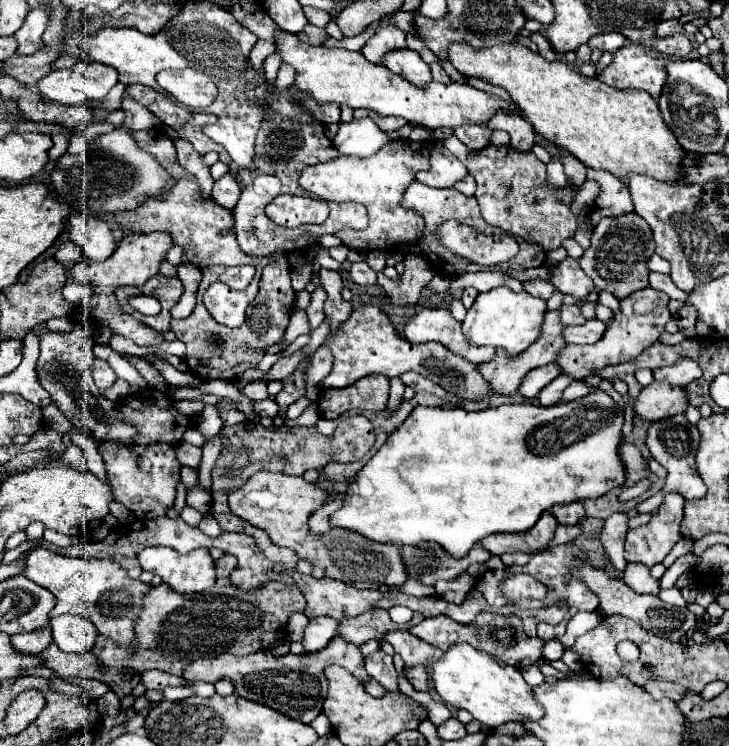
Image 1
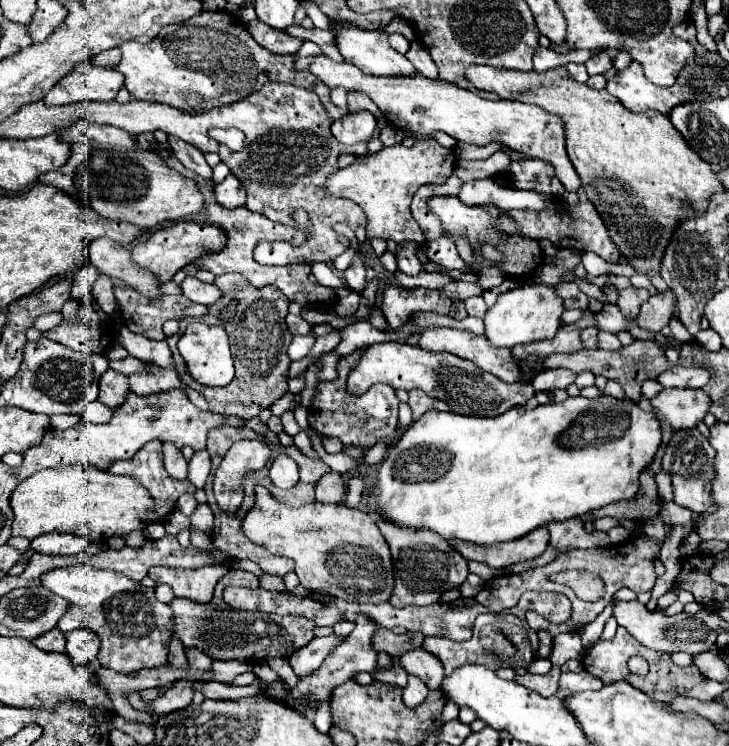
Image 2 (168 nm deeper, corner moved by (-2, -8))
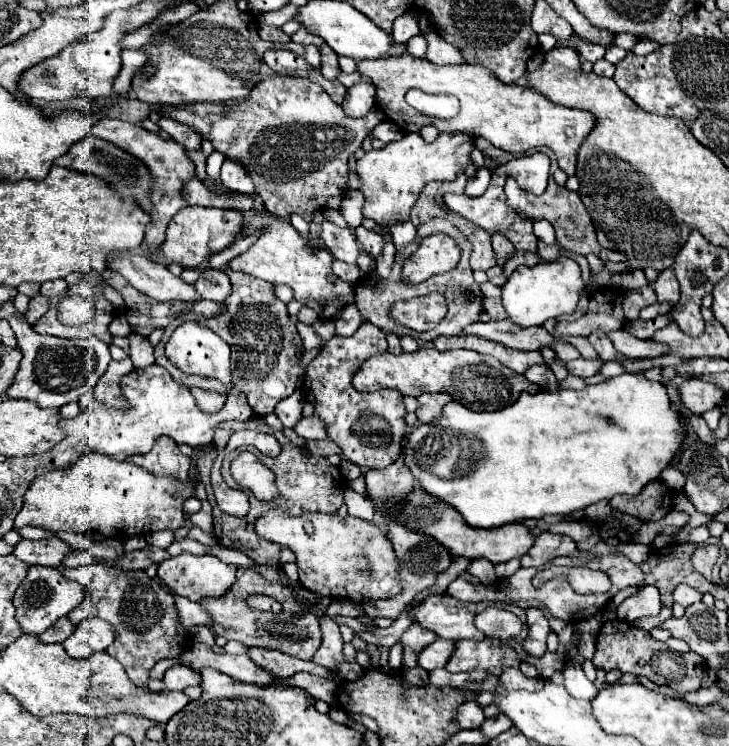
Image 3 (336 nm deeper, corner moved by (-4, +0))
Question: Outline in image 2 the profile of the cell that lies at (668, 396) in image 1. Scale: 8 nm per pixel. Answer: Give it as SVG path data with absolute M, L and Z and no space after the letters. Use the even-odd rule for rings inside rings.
M665 388L649 400L653 410L663 416L675 430L695 428L709 412L711 398L703 390Z

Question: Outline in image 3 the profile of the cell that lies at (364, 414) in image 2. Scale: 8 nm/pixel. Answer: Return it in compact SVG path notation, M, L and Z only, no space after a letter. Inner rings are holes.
M363 322L353 336L333 336L325 342L321 352L311 360L301 386L305 400L315 406L315 416L325 422L327 436L341 446L347 460L361 468L385 468L393 464L401 454L401 440L407 428L403 394L399 390L385 388L371 394L359 394L351 384L357 368L375 352L385 350L387 340L383 330Z

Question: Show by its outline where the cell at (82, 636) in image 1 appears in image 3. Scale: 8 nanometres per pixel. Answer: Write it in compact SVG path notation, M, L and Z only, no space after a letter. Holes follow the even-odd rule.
M87 618L63 642L63 648L73 658L87 658L93 652L107 650L113 640L115 640L115 632L113 632L111 624L107 624L105 620L99 620L99 618Z

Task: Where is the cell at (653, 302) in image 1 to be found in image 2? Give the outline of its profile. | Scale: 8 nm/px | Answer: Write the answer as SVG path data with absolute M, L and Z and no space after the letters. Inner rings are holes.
M671 290L657 292L641 306L641 312L637 316L637 324L641 328L659 332L673 318L673 310L675 310L675 294Z

